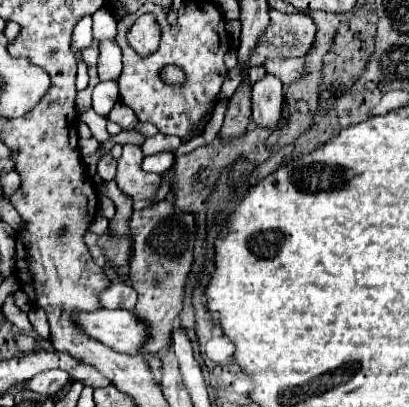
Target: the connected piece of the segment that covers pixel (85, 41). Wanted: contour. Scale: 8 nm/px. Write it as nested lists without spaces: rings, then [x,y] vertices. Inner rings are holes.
[[[83,17],[75,29],[73,29],[73,37],[71,37],[71,51],[79,53],[85,47],[89,47],[95,41],[93,31],[91,31],[91,17]]]

